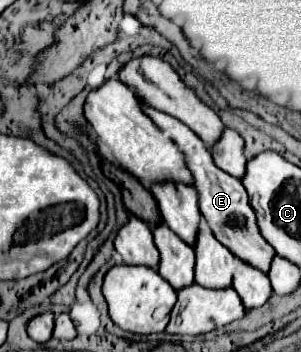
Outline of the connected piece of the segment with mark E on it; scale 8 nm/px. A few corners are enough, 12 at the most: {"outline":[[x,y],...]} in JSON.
{"outline":[[147,116],[185,152],[199,208],[233,256],[267,274],[277,254],[241,180],[181,120]]}

